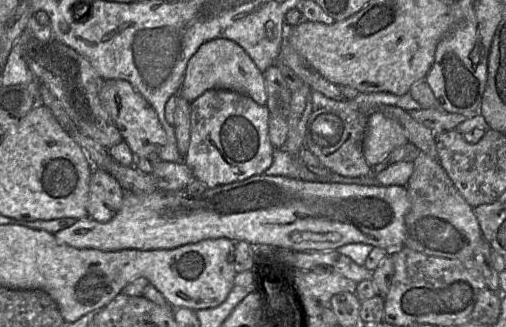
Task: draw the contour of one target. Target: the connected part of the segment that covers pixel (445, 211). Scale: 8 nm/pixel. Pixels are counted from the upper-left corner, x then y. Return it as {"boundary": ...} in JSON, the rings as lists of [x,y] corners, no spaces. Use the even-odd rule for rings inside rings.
{"boundary":[[[422,152],[413,164],[413,173],[405,186],[410,208],[405,215],[404,247],[428,256],[473,260],[476,248],[484,240],[473,208],[437,160]]]}

